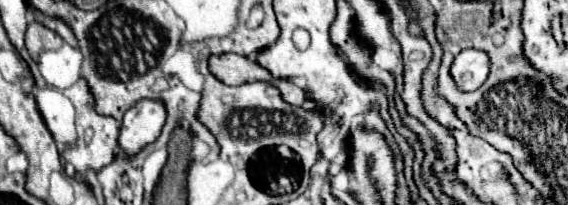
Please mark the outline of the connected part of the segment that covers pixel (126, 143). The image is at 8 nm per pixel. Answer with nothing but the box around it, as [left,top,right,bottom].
[118,100,166,156]

